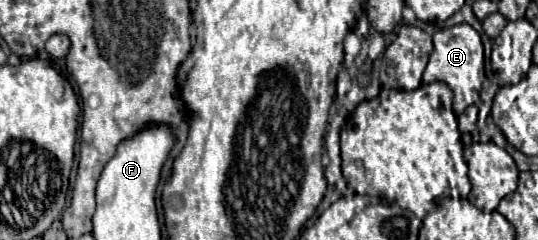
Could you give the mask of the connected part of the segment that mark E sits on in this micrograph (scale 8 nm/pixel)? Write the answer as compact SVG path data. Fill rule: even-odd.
M460 23L460 25L454 25L450 29L436 31L432 41L434 41L434 51L430 55L430 61L428 61L428 67L424 71L422 81L424 83L432 83L432 81L446 83L450 87L452 95L454 95L452 97L454 113L460 115L460 113L464 113L466 107L470 107L478 101L478 95L480 95L480 89L482 89L484 49L482 49L480 35L468 23Z

